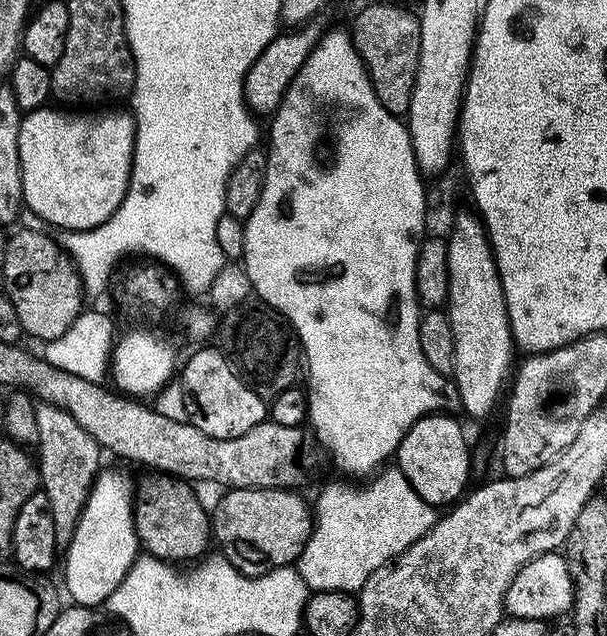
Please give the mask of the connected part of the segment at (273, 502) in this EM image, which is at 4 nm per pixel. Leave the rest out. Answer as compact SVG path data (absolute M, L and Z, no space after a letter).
M289 487L276 489L235 489L230 488L221 497L217 510L212 510L211 525L215 530L215 541L221 544L220 556L226 557L240 573L248 577L262 577L270 569L292 566L300 557L307 543L311 529L301 518L301 497Z

